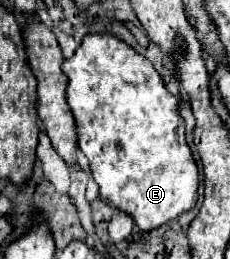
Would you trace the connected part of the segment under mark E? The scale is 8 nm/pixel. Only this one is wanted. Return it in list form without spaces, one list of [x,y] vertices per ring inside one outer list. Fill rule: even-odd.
[[[88,34],[82,44],[78,46],[78,50],[74,52],[72,58],[64,60],[62,64],[62,72],[68,76],[68,88],[66,88],[66,98],[68,98],[68,104],[70,104],[70,110],[76,118],[76,126],[78,126],[78,146],[80,150],[86,154],[88,162],[90,162],[90,170],[92,170],[92,176],[100,188],[100,198],[102,200],[108,200],[108,204],[124,210],[126,214],[130,214],[134,218],[134,222],[144,230],[152,230],[152,228],[158,228],[162,224],[166,224],[168,220],[172,218],[178,218],[182,212],[190,210],[198,198],[196,190],[198,190],[198,166],[196,166],[196,160],[192,156],[192,150],[190,146],[186,144],[186,138],[184,138],[184,120],[178,112],[178,98],[174,94],[170,94],[166,90],[166,84],[164,80],[160,78],[160,74],[156,72],[156,68],[152,66],[152,62],[144,56],[140,56],[138,52],[134,52],[134,48],[130,48],[122,38],[118,38],[116,34]]]

